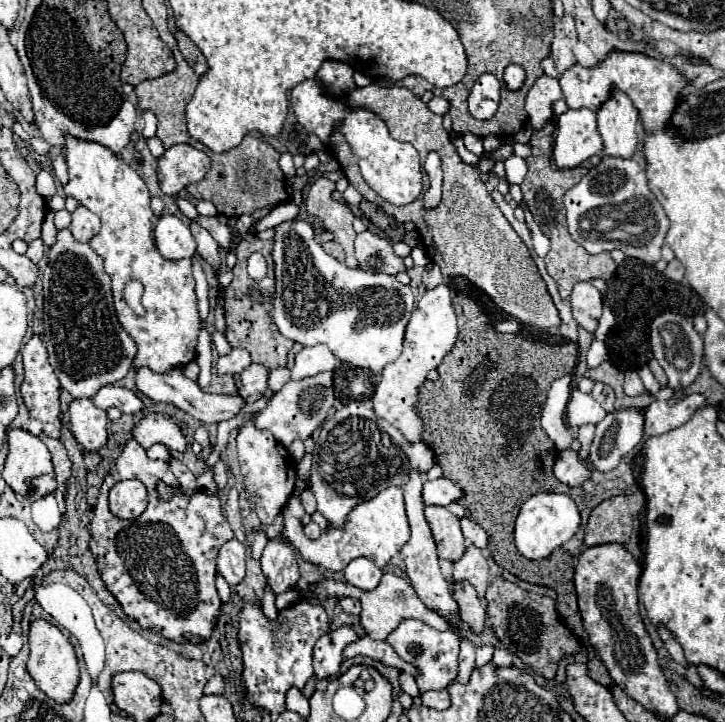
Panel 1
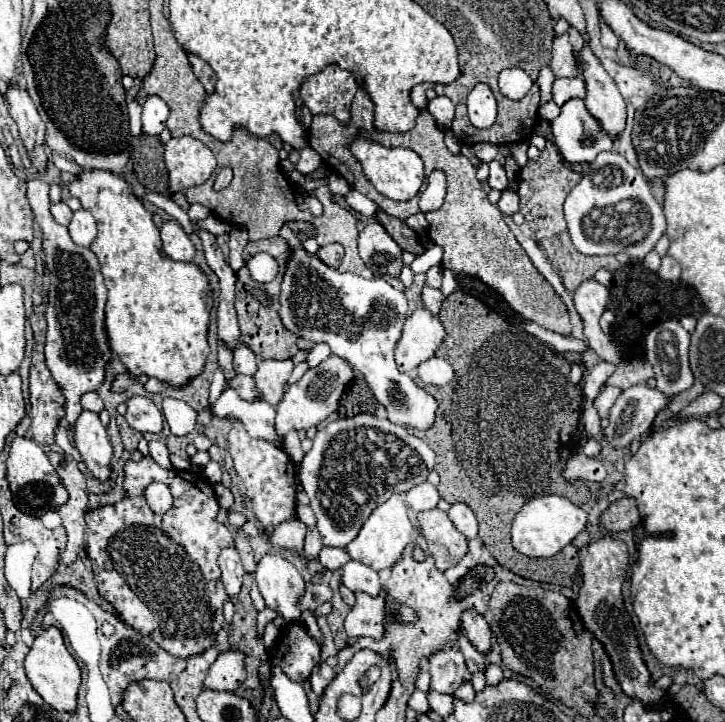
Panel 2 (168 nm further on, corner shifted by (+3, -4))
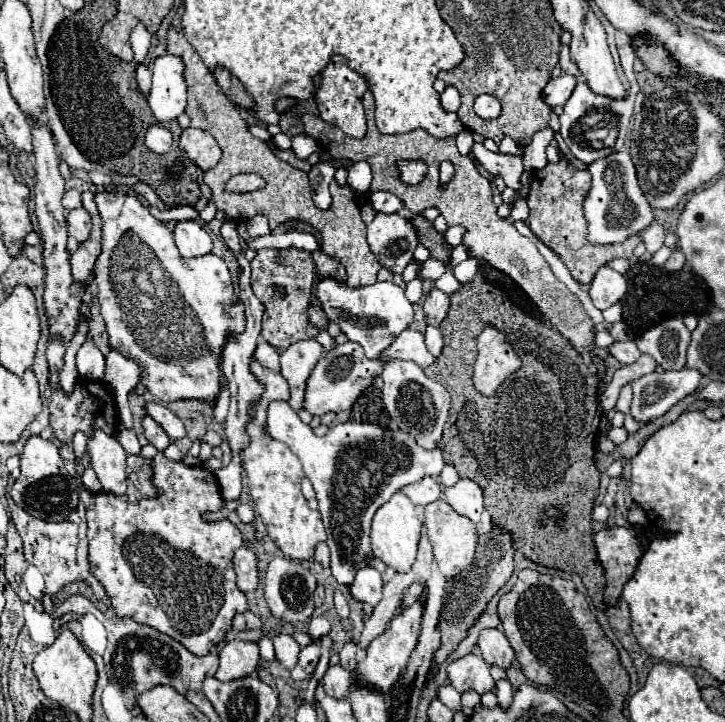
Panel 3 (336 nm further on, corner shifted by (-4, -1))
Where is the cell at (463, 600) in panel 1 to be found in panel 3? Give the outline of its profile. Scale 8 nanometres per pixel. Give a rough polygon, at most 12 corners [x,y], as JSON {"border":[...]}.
{"border":[[485,628],[477,642],[487,664],[507,668],[515,660],[499,628]]}

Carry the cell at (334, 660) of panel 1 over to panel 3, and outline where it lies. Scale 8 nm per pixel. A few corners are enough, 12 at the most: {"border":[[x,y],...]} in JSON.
{"border":[[329,666],[323,676],[325,694],[345,698],[351,672]]}

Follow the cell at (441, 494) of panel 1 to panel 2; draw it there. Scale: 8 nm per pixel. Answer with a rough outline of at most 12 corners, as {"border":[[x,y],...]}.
{"border":[[428,481],[404,493],[412,511],[434,509],[440,495]]}

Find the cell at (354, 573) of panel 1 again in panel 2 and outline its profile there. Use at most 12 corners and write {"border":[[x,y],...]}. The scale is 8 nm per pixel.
{"border":[[350,561],[342,567],[342,583],[354,593],[380,593],[378,573]]}

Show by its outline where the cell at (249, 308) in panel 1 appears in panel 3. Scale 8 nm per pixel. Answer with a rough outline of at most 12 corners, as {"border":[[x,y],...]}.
{"border":[[299,248],[257,250],[251,288],[273,348],[319,334],[315,266]]}

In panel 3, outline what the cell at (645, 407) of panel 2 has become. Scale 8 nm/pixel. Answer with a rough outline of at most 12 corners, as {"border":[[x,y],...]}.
{"border":[[653,372],[635,380],[631,416],[661,418],[695,392],[701,374]]}

